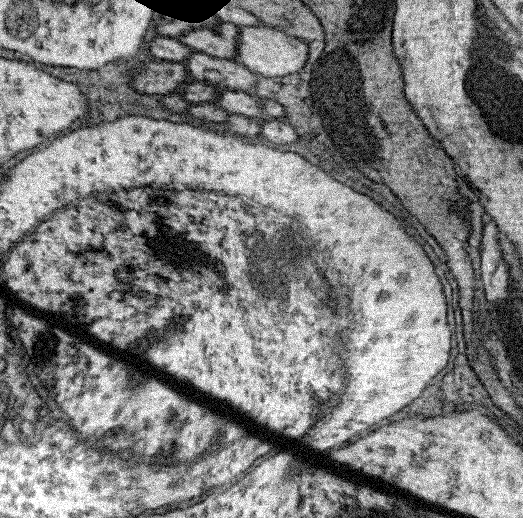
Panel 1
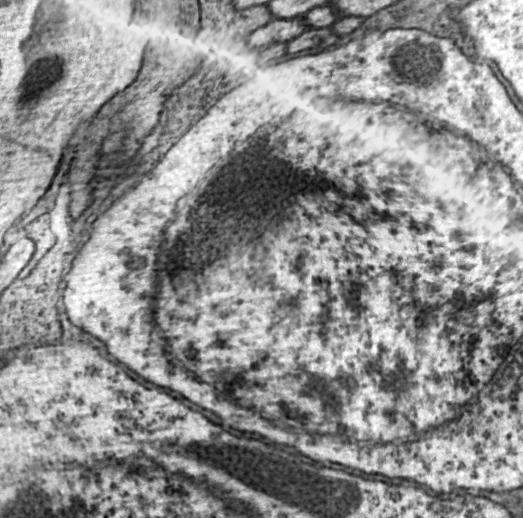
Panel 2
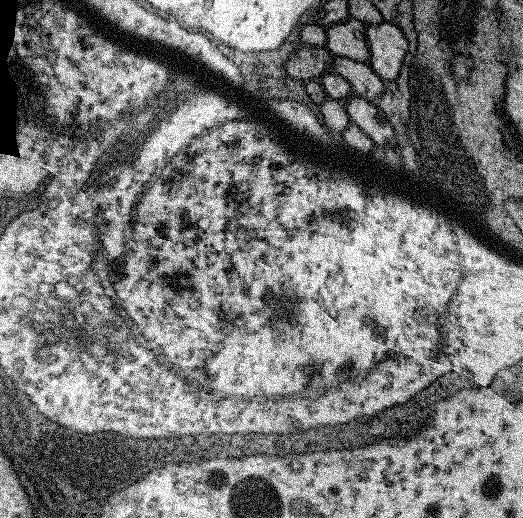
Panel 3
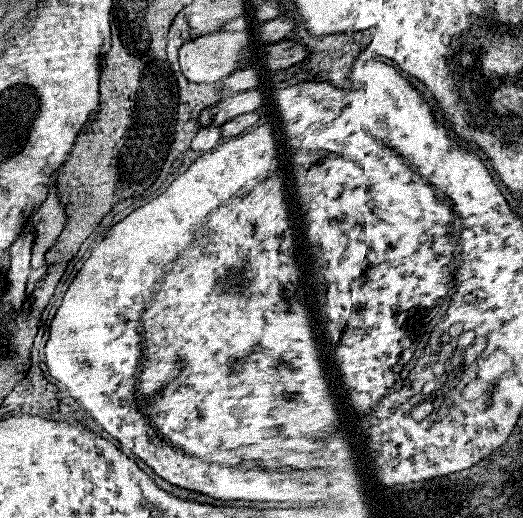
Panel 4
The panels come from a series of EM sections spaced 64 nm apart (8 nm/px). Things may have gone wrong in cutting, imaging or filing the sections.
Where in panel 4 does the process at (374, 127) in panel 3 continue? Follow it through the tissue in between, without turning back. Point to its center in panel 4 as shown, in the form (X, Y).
(222, 112)

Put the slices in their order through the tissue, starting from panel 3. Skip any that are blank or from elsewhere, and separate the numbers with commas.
3, 4, 1, 2

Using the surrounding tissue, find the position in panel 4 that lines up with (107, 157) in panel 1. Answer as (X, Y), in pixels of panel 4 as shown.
(335, 114)

